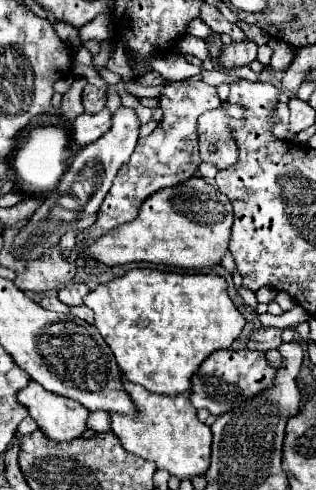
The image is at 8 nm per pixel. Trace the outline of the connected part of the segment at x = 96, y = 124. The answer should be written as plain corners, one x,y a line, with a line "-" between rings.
102,110
98,114
84,112
74,120
74,140
78,146
88,146
102,138
112,126
112,114
110,110

